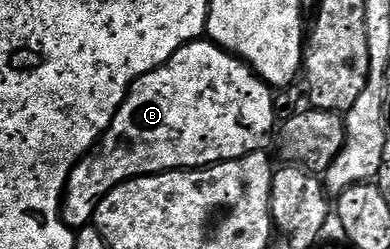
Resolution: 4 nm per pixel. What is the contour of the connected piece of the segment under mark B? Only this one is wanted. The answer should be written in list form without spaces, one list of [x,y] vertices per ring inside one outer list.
[[[198,39],[179,47],[167,63],[152,69],[135,81],[119,107],[111,127],[96,146],[89,150],[71,171],[61,217],[76,231],[92,222],[97,205],[112,189],[132,177],[148,177],[151,173],[172,173],[174,169],[205,169],[220,161],[239,159],[248,153],[264,150],[269,132],[278,124],[274,90],[262,81],[244,61],[221,49],[208,39]]]

